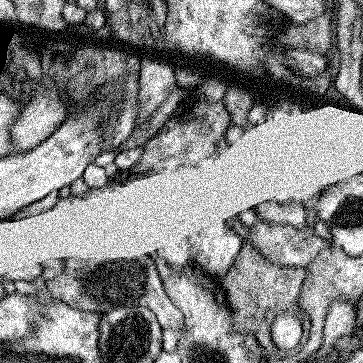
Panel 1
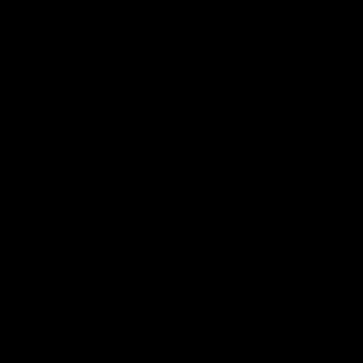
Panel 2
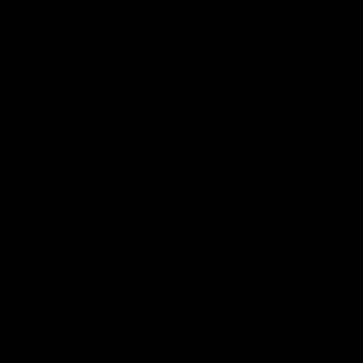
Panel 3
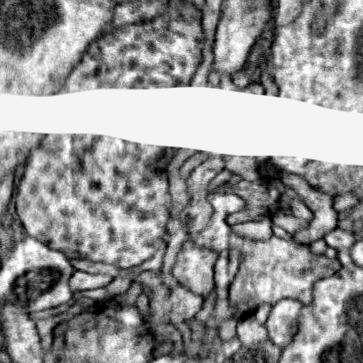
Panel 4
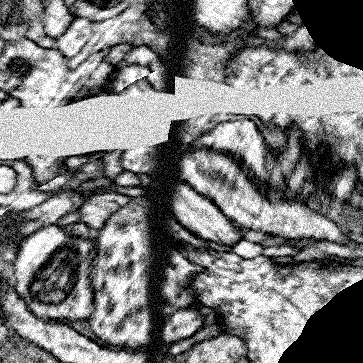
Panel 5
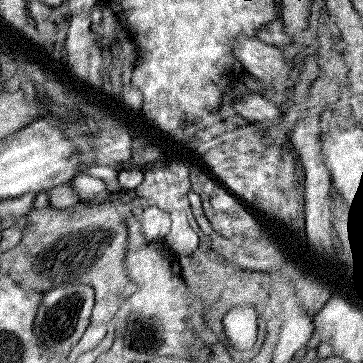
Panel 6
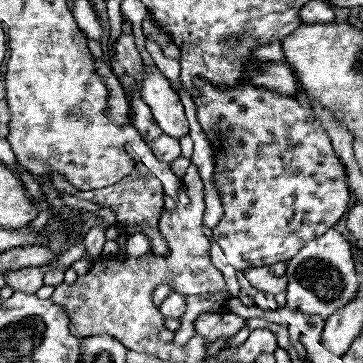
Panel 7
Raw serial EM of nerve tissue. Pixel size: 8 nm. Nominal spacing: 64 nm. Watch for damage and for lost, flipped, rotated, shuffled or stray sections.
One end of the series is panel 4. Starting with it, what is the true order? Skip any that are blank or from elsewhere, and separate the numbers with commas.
4, 7, 5, 6, 1

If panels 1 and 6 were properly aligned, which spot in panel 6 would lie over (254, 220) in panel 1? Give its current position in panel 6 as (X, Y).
(206, 225)

